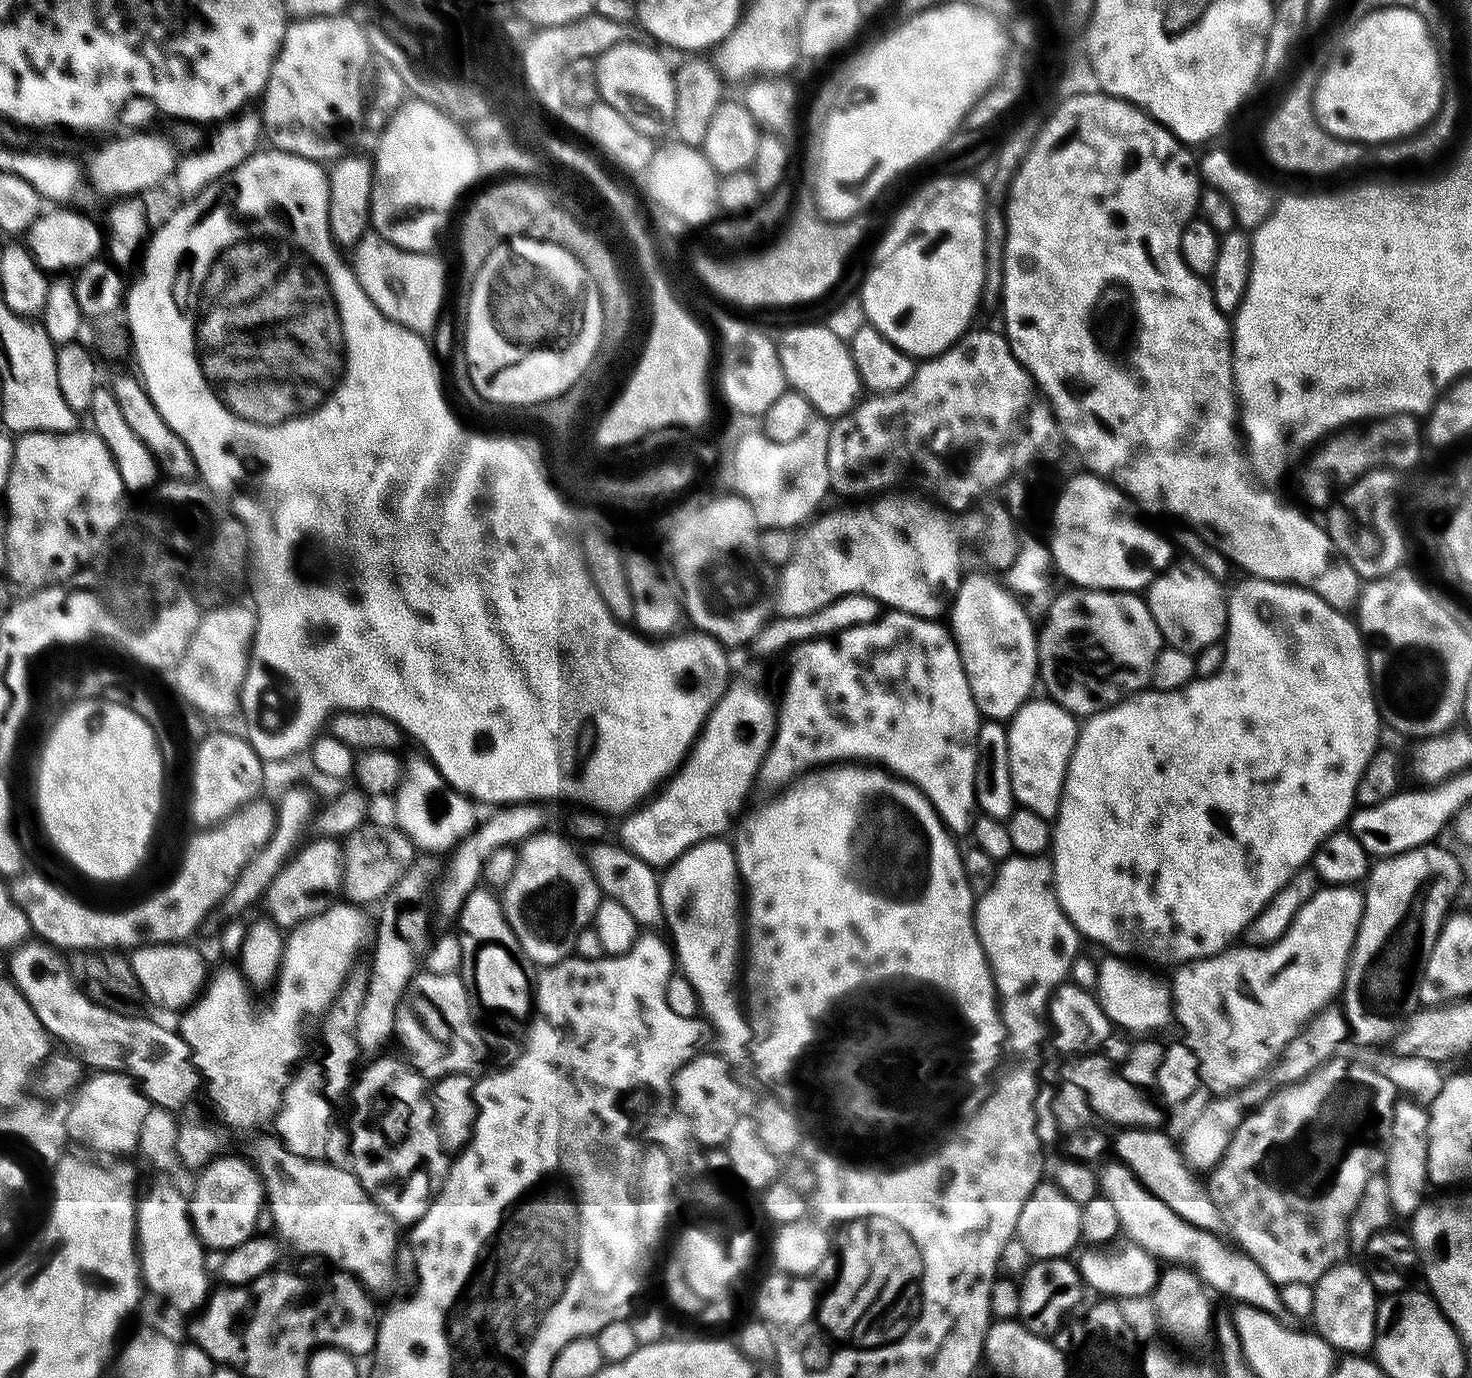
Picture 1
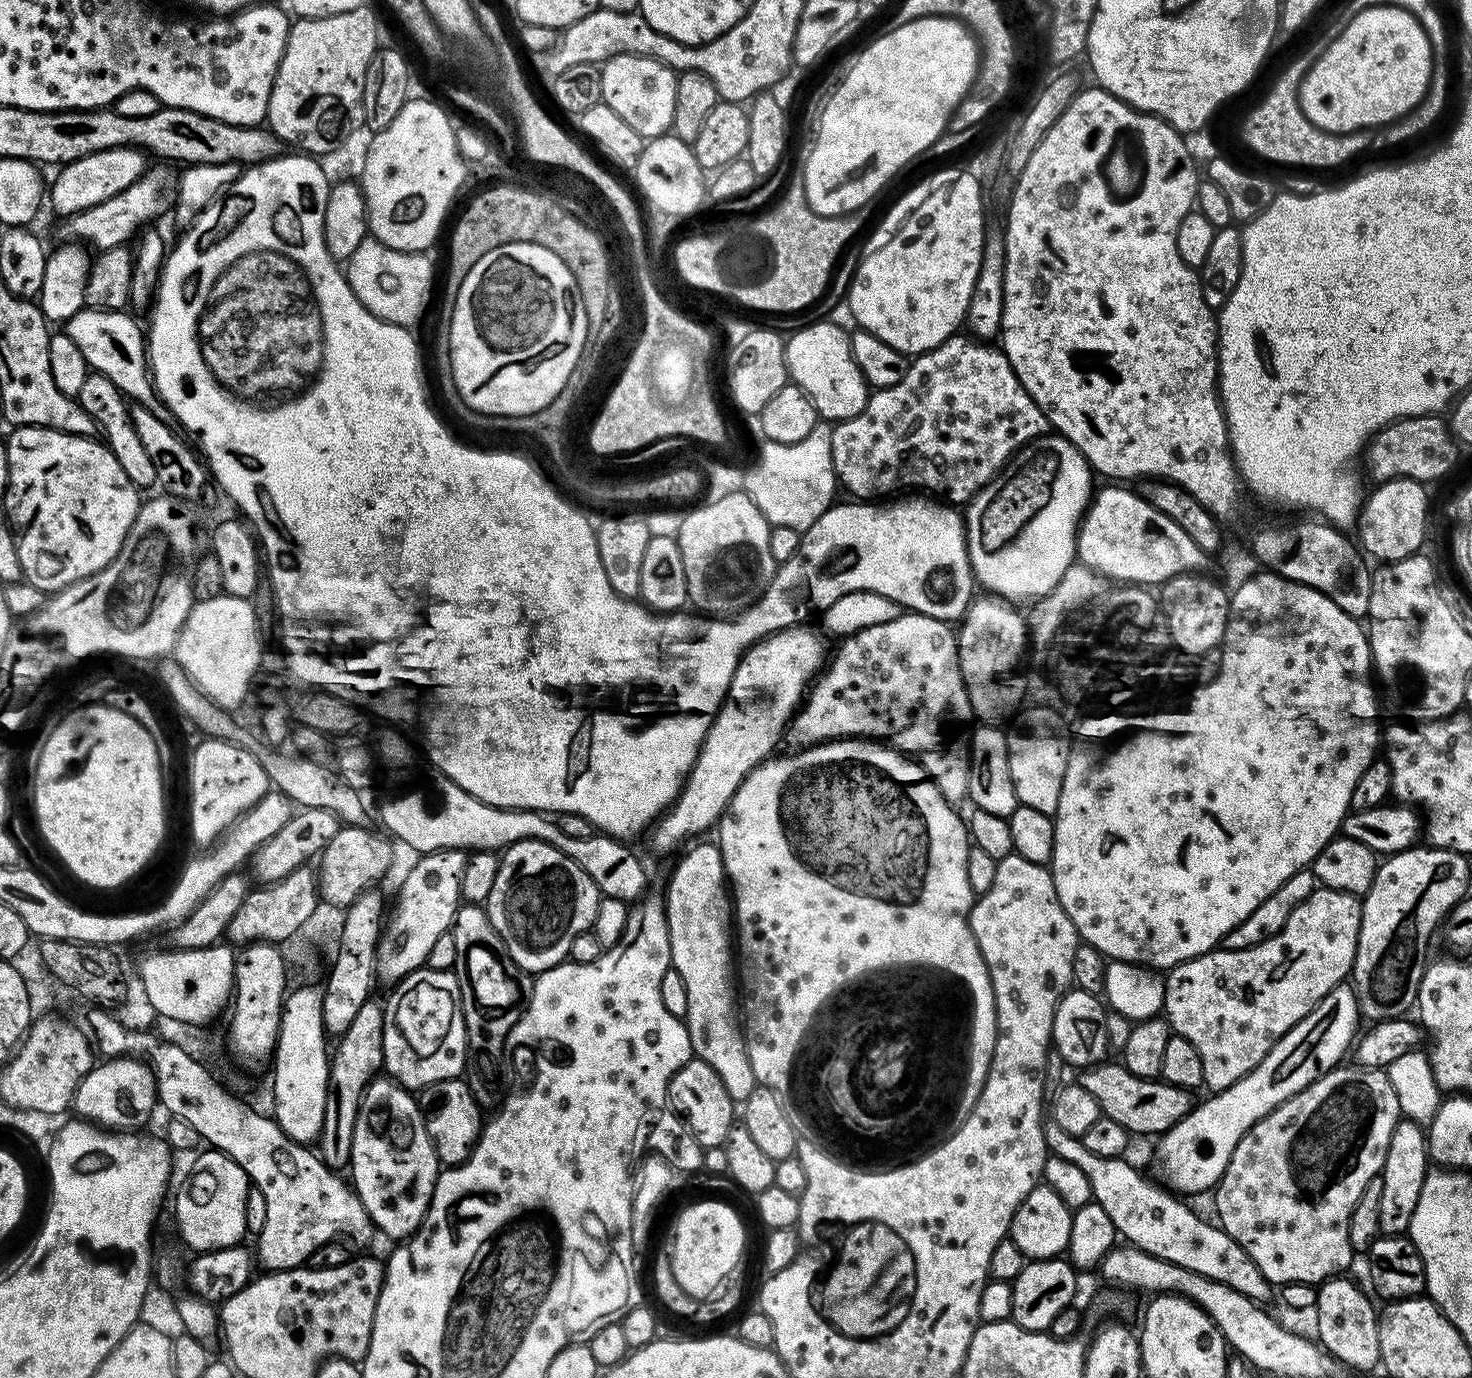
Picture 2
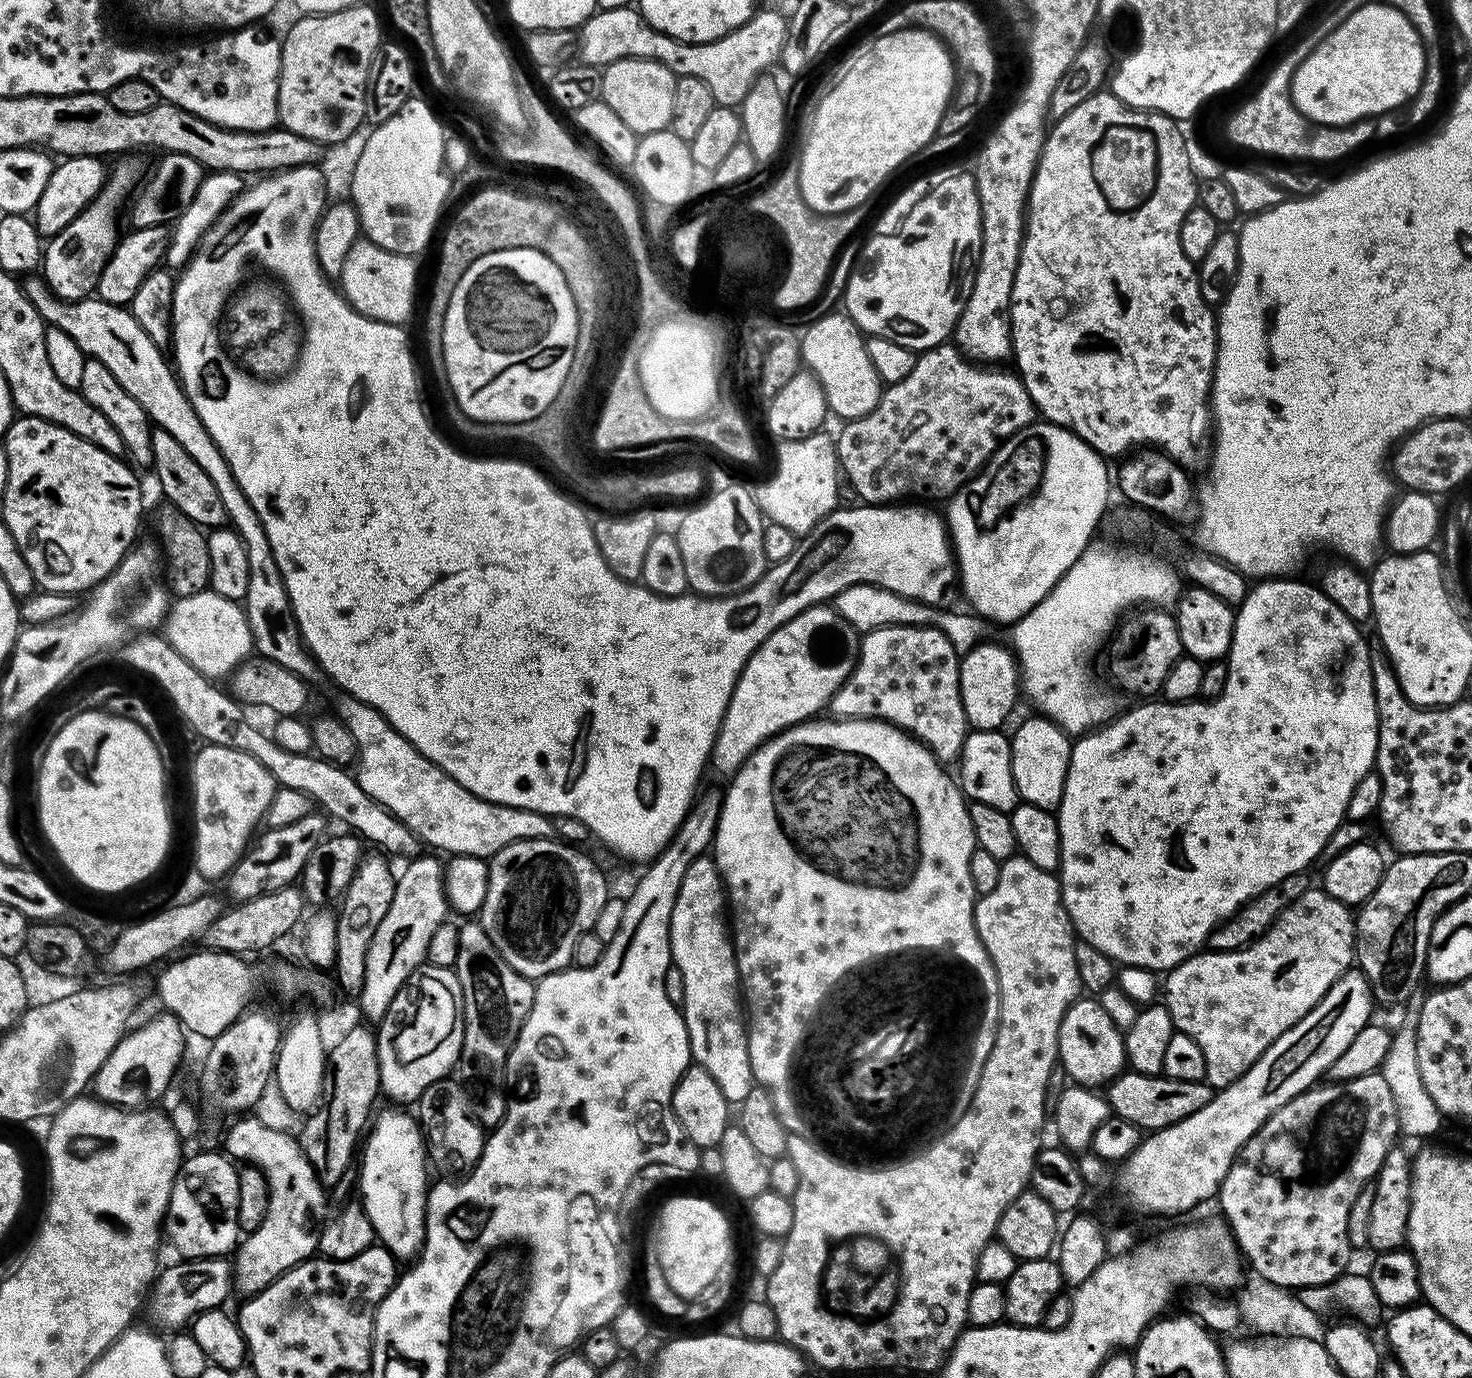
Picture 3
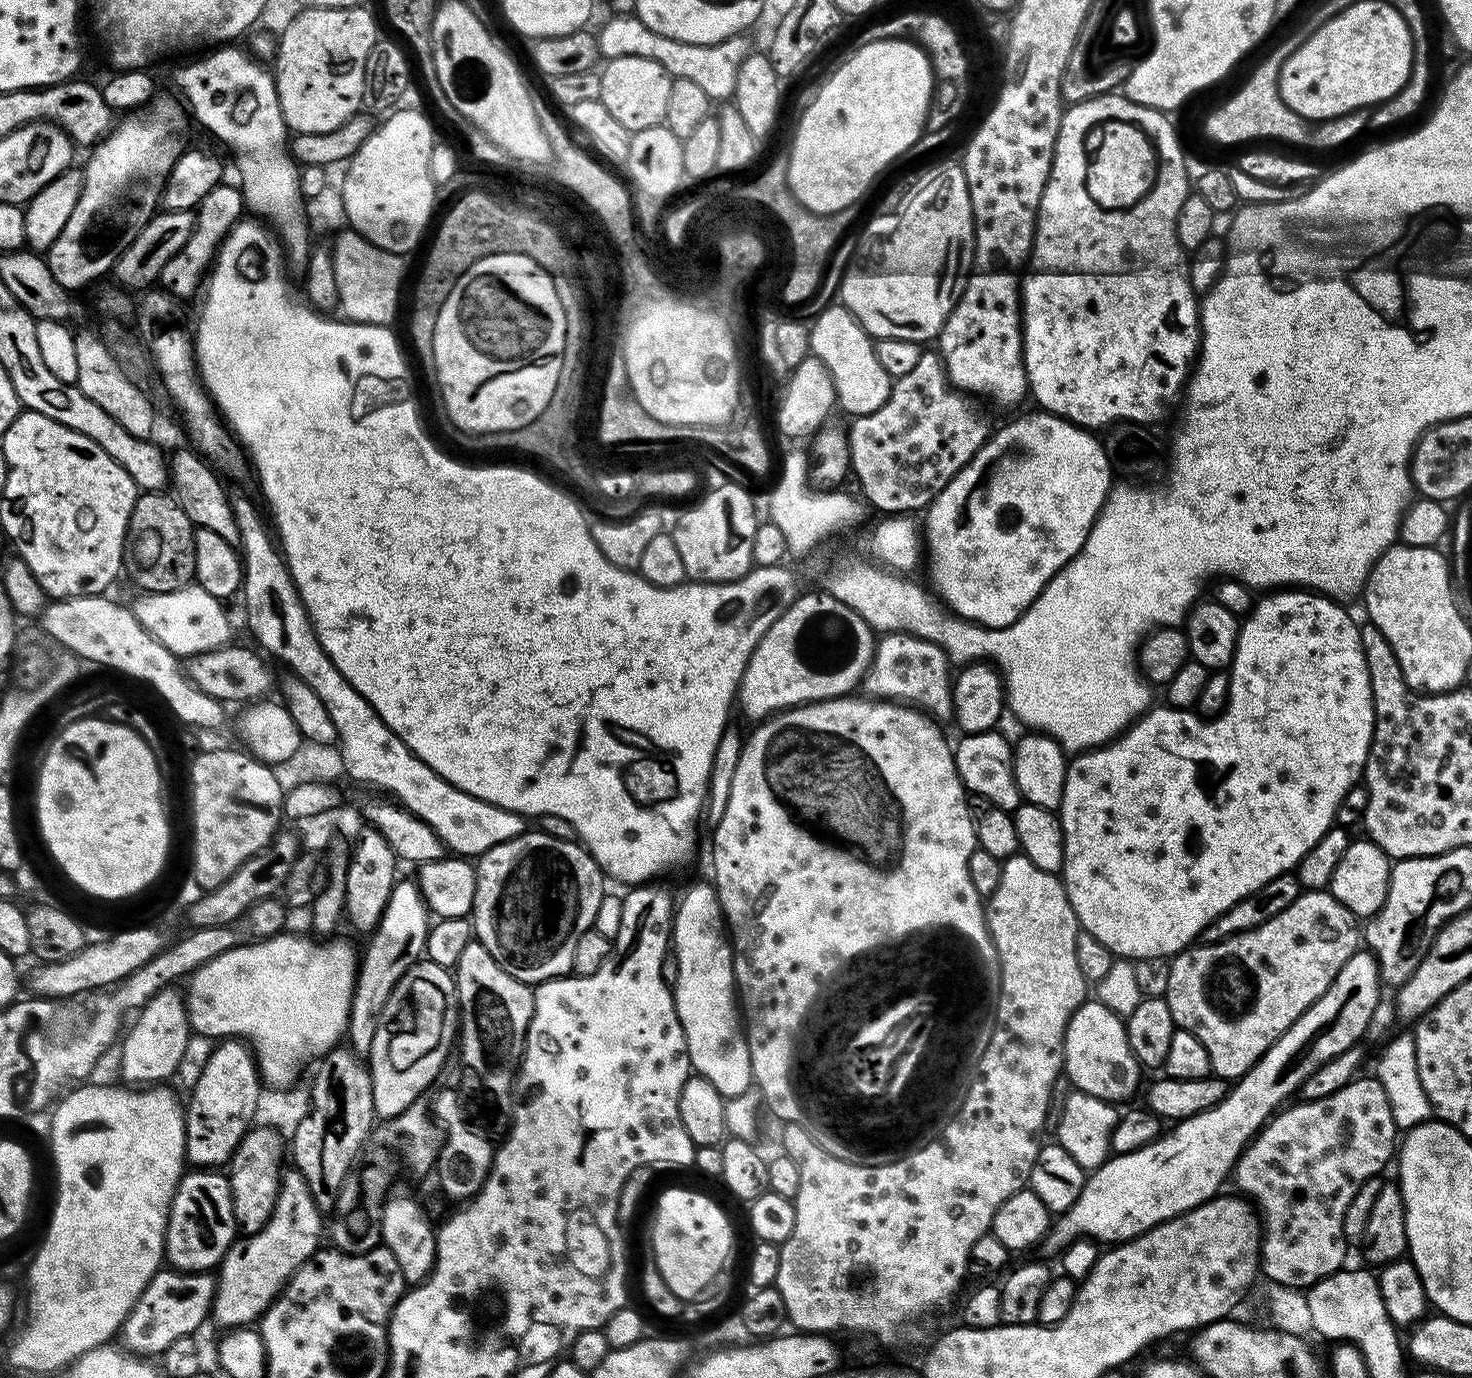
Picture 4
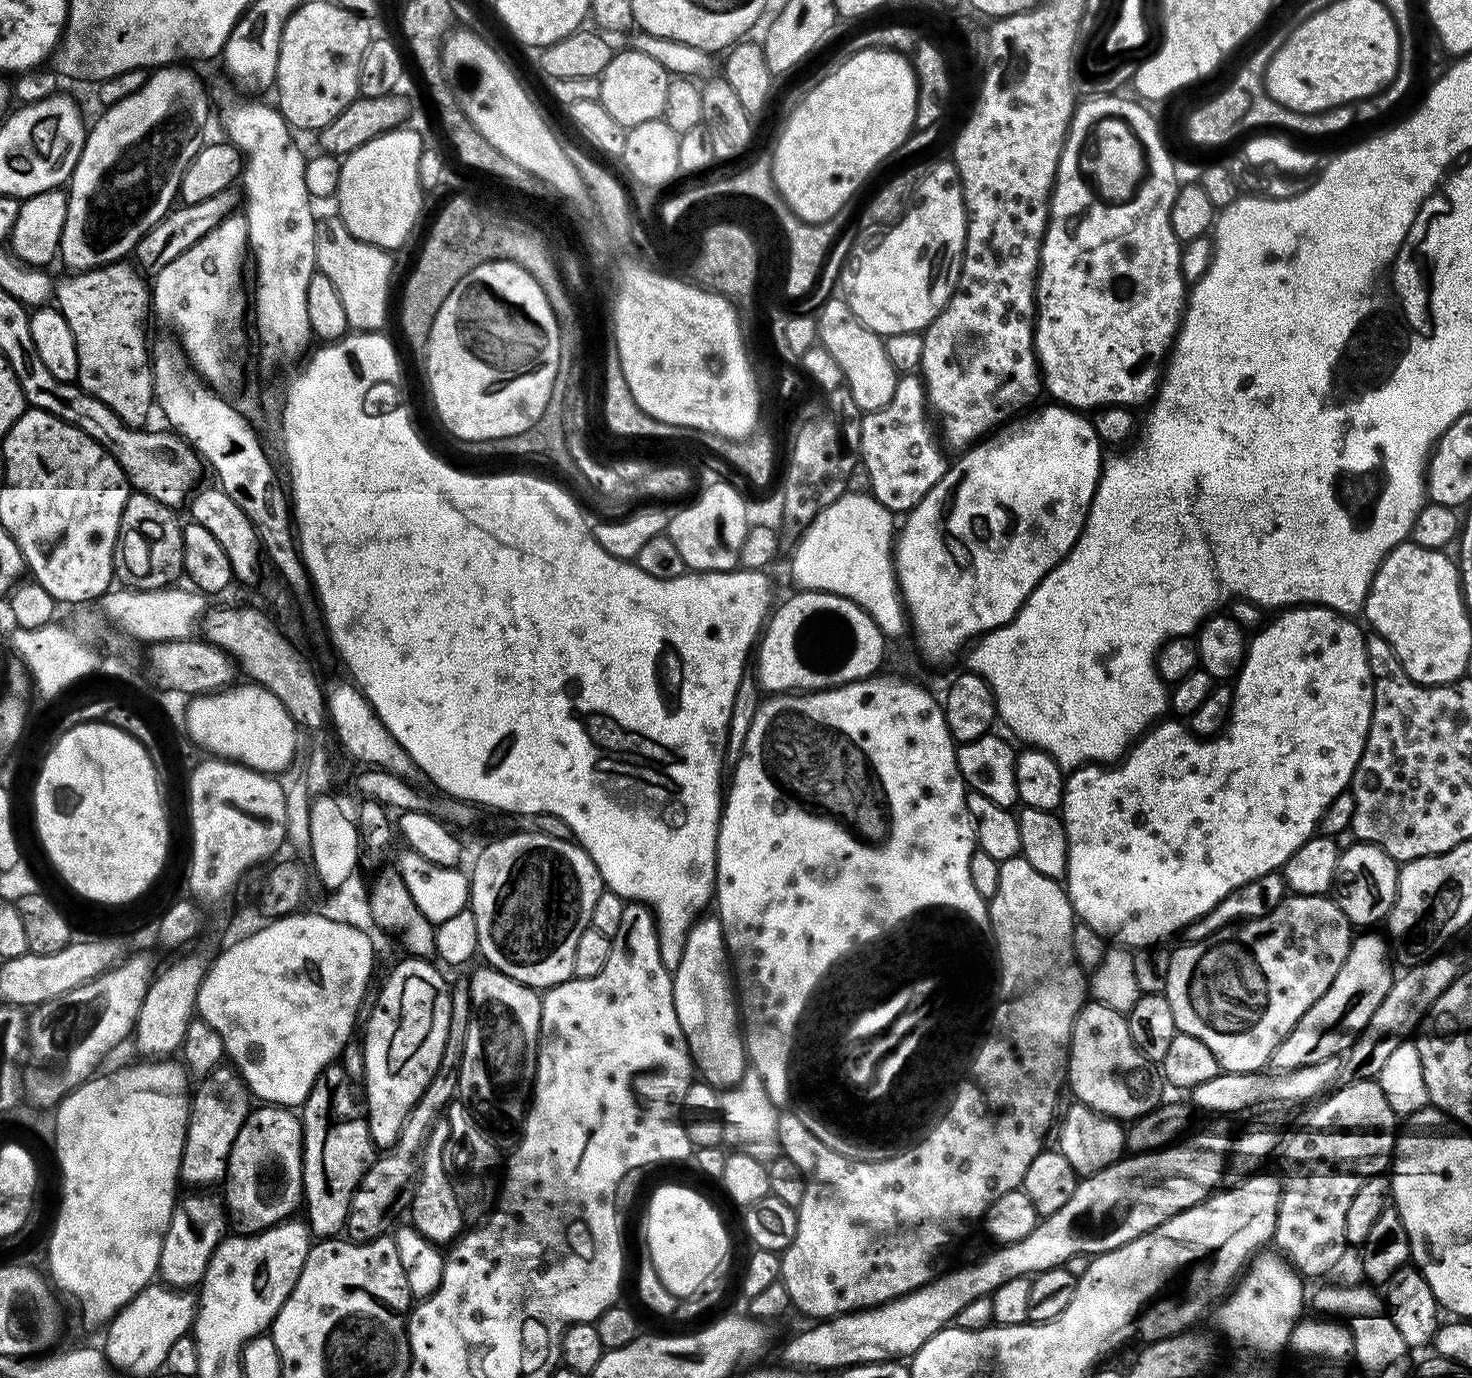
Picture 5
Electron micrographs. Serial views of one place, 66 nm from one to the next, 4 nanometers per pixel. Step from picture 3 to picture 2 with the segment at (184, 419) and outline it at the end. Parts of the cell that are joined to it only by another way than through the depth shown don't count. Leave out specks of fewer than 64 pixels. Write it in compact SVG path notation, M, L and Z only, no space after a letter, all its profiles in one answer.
M86 306L65 321L64 334L78 346L84 360L95 373L110 378L127 399L152 408L158 400L144 338L135 320L126 314L129 313Z

